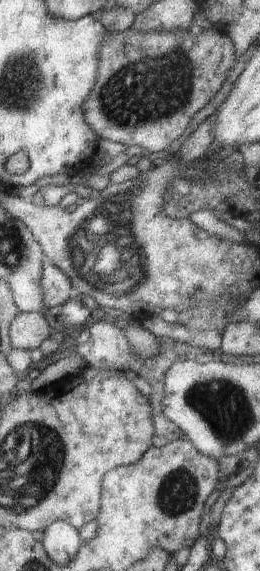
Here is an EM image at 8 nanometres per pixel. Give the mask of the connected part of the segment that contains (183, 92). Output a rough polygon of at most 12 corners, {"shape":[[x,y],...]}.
{"shape":[[106,30],[82,106],[164,150],[236,61],[220,30]]}

